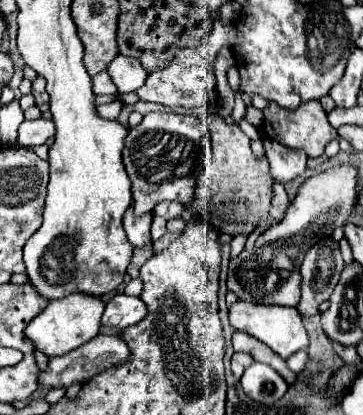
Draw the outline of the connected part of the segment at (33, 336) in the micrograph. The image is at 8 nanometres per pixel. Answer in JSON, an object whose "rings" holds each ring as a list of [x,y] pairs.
{"rings":[[[74,292],[66,298],[50,302],[42,310],[42,314],[32,318],[32,322],[28,322],[28,326],[26,326],[26,338],[32,342],[32,346],[38,352],[42,352],[46,356],[68,354],[70,350],[80,348],[82,344],[86,344],[88,340],[92,340],[100,332],[102,312],[104,312],[104,304],[100,298]]]}

